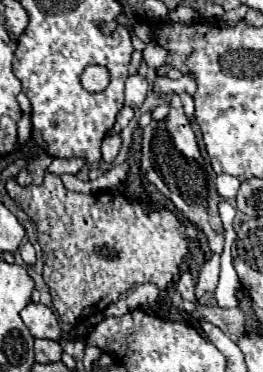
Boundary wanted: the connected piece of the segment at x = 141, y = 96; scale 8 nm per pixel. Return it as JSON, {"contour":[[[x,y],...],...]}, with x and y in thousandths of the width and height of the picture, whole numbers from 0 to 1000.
{"contour":[[[494,202],[479,212],[479,282],[502,293],[540,288],[563,245],[563,218],[540,202]]]}

